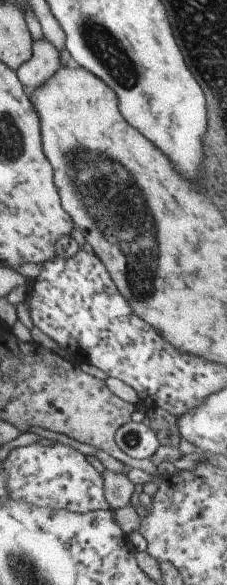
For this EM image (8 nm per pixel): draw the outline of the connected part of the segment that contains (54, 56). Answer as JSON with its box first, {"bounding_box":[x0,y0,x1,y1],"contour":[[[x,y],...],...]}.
{"bounding_box":[16,37,62,92],"contour":[[[45,37],[32,43],[31,58],[16,70],[27,92],[33,92],[34,88],[51,78],[62,65],[60,52]]]}

